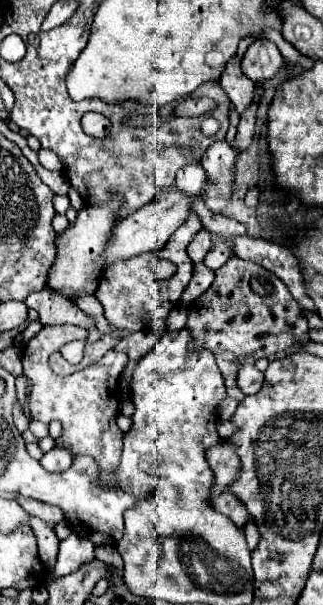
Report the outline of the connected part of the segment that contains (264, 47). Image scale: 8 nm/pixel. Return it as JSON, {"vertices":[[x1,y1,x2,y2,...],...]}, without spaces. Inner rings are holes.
{"vertices":[[255,41,249,45,243,61,241,61,243,75,249,77,253,83,265,83,277,75,295,77,295,69,289,69,271,41]]}

